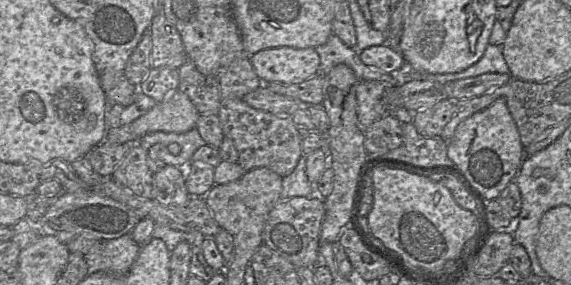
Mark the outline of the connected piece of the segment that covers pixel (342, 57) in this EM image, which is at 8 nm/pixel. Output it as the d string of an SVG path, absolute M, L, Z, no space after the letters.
M334 33L325 44L315 49L320 57L318 74L323 76L326 76L338 64L350 67L359 81L382 80L387 76L378 68L366 66L360 59L359 51L346 46Z

